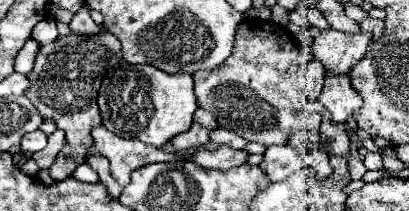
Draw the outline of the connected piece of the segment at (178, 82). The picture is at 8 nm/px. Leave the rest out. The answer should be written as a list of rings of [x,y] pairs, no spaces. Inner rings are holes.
[[[119,63],[107,71],[97,103],[105,129],[123,139],[139,139],[151,147],[161,147],[175,135],[189,131],[193,113],[197,111],[191,75],[167,75],[153,65],[129,63]]]

